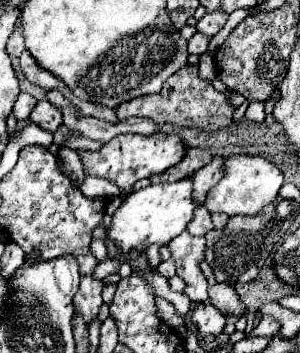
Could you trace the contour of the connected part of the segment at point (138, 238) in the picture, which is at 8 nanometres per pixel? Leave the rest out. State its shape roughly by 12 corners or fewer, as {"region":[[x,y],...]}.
{"region":[[191,177],[131,191],[107,241],[129,259],[185,231]]}

